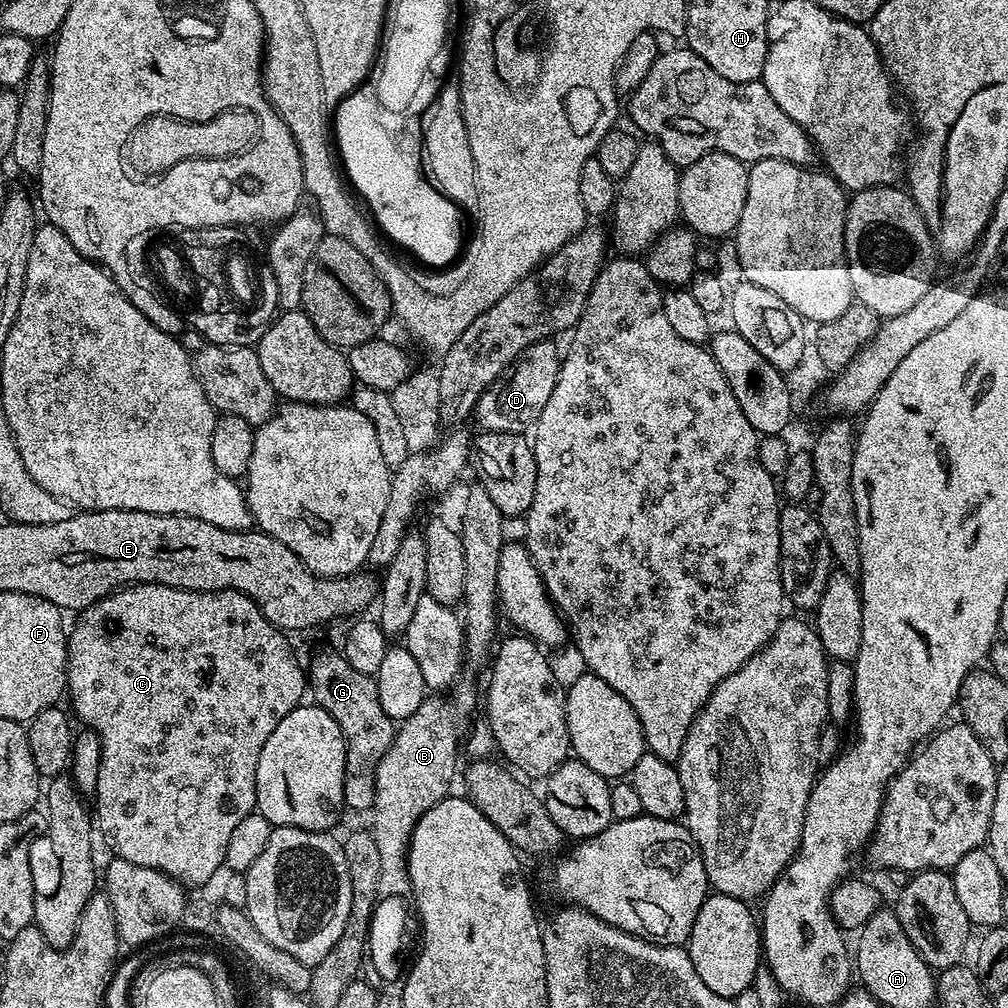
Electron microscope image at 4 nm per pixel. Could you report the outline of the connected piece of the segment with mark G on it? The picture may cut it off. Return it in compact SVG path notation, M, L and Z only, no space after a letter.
M336 650L318 653L313 658L312 665L307 665L306 680L316 707L326 710L326 714L330 714L334 722L338 722L344 735L346 775L342 794L345 809L353 808L356 812L371 813L378 764L382 762L386 750L390 750L397 730L397 725L388 717L386 710L382 710L382 702L378 702L376 677L362 674L362 670L354 670L343 651Z

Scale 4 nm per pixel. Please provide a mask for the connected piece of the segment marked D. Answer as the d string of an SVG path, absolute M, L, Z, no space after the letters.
M551 339L539 340L531 344L521 359L511 364L484 393L478 398L474 409L474 420L485 432L523 433L523 428L531 429L542 414L560 373L561 349L555 348Z

